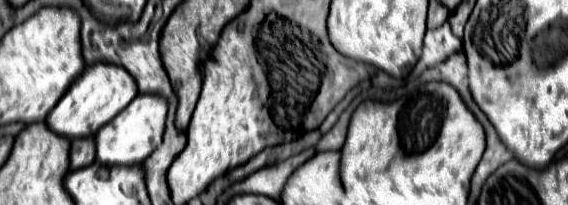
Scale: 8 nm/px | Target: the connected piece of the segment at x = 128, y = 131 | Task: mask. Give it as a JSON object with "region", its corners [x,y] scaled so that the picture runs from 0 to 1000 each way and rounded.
{"region":[[[245,459],[231,507],[206,556],[195,595],[188,595],[171,654],[171,790],[188,810],[234,810],[252,800],[252,780],[283,702],[287,624],[290,624],[294,507],[283,468],[269,459]]]}

